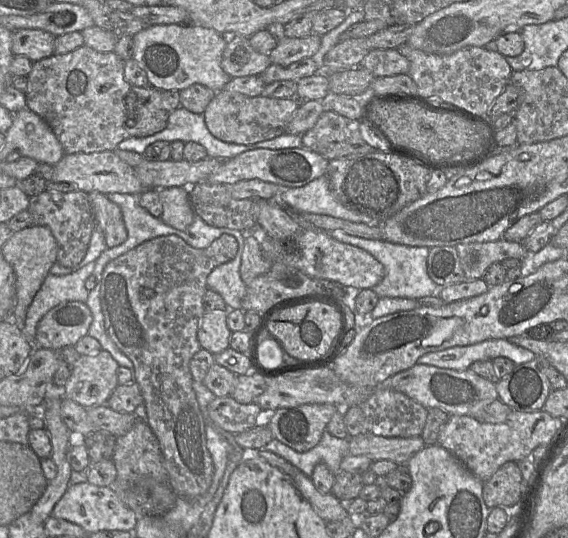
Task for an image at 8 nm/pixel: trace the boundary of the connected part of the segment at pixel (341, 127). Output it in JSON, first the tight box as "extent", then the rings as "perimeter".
{"extent":[301,109,373,161],"perimeter":[[[326,109],[315,125],[301,136],[302,147],[328,161],[373,152],[360,133],[360,120],[351,120]]]}

